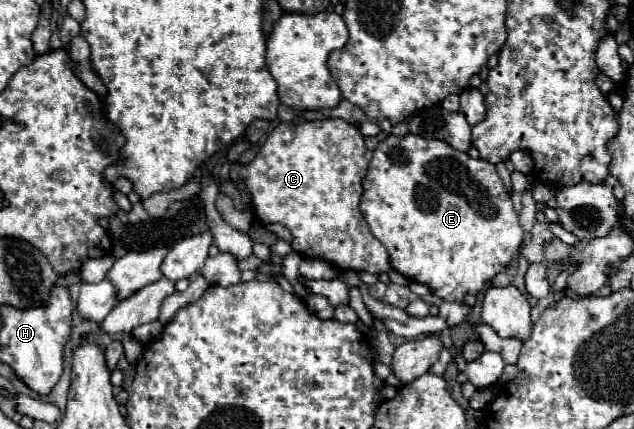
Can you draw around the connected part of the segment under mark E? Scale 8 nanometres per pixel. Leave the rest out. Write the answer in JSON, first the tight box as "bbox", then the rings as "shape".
{"bbox":[360,133,524,303],"shape":[[[408,133],[404,137],[390,135],[384,141],[378,143],[378,147],[374,149],[370,167],[368,167],[368,175],[364,179],[364,193],[362,193],[360,211],[366,219],[366,223],[370,225],[372,235],[378,241],[382,241],[382,245],[388,249],[390,263],[392,263],[394,271],[398,271],[400,275],[404,275],[410,281],[418,281],[418,283],[428,285],[436,297],[440,297],[444,301],[456,301],[456,303],[464,303],[466,295],[478,295],[480,291],[484,291],[484,287],[492,281],[492,277],[498,275],[500,271],[504,271],[504,267],[512,261],[512,257],[516,255],[516,251],[518,251],[524,237],[519,215],[514,210],[512,197],[510,197],[508,189],[504,187],[504,183],[500,179],[500,175],[496,173],[496,167],[492,163],[488,163],[484,159],[472,159],[468,153],[460,153],[460,151],[452,149],[450,145],[444,145],[442,141],[416,137],[412,133]]]}

